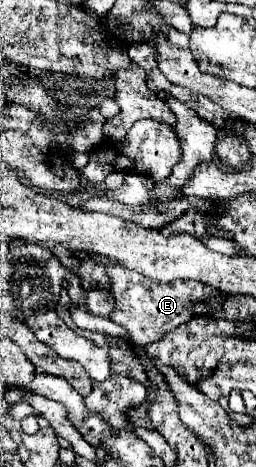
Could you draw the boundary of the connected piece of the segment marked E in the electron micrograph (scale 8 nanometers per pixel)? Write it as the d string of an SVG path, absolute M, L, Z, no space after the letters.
M109 264L107 276L111 276L111 288L117 300L115 310L111 312L111 320L125 326L133 342L139 346L161 340L167 332L171 332L171 328L177 328L195 316L202 316L202 312L221 310L227 299L225 292L197 280L173 280L169 284L157 284L135 270L123 268L121 264Z

